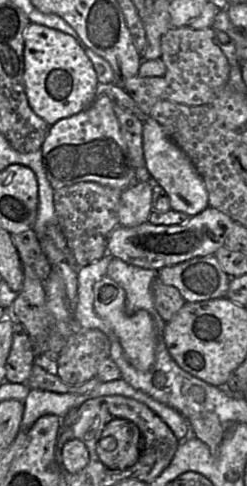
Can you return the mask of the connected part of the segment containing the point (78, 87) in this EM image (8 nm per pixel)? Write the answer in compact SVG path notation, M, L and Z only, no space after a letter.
M30 23L23 32L24 85L32 110L48 124L88 108L97 97L98 79L91 60L70 35Z

